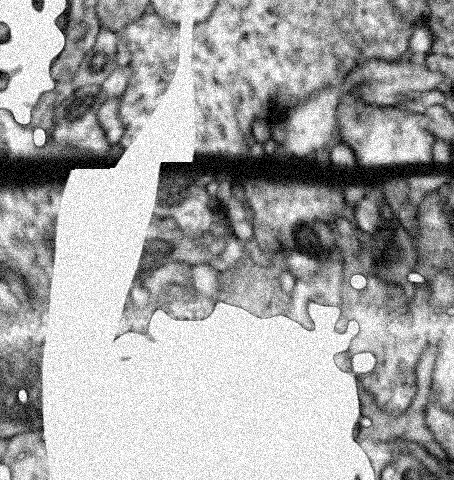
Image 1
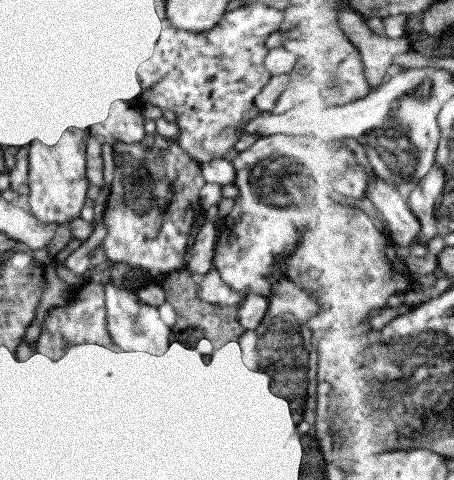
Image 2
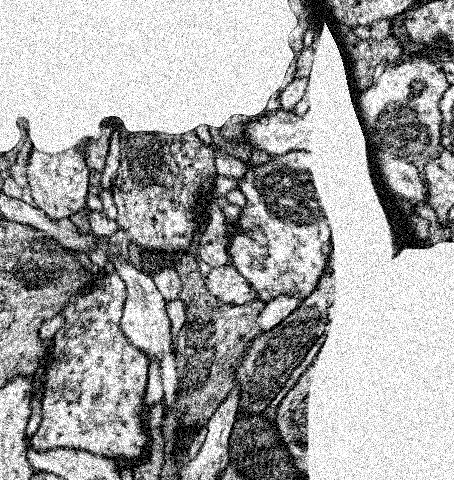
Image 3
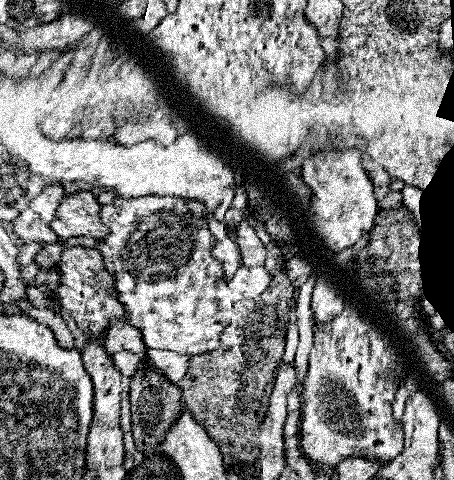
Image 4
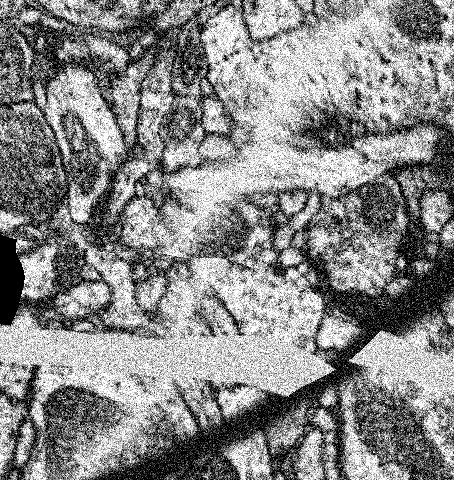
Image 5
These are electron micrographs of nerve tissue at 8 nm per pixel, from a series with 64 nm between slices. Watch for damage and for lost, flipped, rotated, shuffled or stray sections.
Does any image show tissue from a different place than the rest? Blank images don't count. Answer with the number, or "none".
none

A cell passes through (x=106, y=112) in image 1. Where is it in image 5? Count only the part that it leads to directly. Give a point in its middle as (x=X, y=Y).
(x=215, y=149)

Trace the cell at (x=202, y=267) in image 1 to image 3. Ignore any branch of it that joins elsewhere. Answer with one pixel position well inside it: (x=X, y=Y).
(x=277, y=311)

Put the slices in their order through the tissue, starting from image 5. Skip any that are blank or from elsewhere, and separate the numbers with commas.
5, 4, 3, 2, 1

